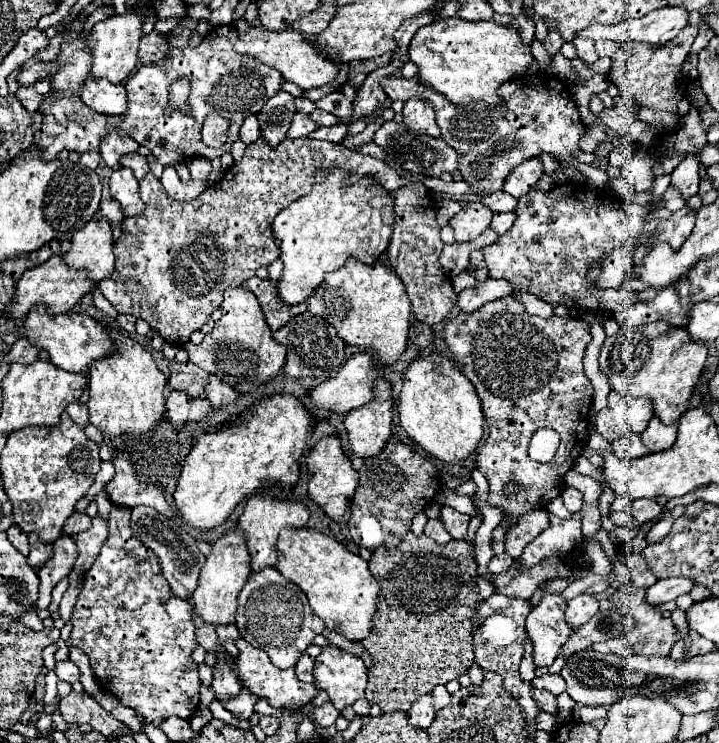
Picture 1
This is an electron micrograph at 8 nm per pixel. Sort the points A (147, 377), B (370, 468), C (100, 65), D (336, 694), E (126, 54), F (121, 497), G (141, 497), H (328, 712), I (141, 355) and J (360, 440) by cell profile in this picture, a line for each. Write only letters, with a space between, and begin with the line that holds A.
A I
B
C E
D
F G
H
J

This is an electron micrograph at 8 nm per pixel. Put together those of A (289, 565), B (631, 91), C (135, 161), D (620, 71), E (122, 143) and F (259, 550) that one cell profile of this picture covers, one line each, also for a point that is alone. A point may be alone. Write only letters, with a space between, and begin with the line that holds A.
A
B D
C
E
F

